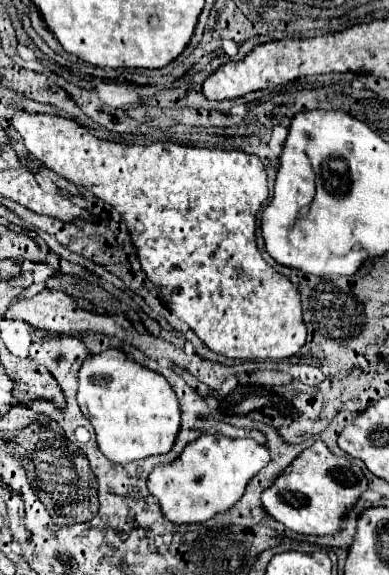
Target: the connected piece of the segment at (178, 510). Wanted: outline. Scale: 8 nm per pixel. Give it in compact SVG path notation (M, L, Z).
M203 435L203 439L197 439L195 443L189 443L183 449L183 455L175 459L175 463L163 463L153 469L149 475L147 487L151 495L159 501L161 513L167 521L177 525L189 525L189 523L205 523L217 513L223 513L239 503L239 499L245 493L245 487L251 477L255 477L267 463L269 463L269 451L265 445L259 445L253 439L229 439L221 435Z

